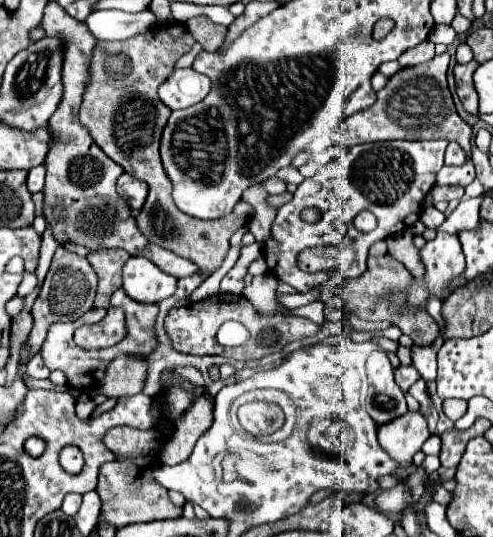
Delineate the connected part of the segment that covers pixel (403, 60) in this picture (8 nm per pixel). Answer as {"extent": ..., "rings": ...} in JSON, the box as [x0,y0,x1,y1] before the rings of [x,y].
{"extent":[399,41,435,67],"rings":[[[425,41],[409,51],[405,51],[401,57],[399,57],[399,63],[401,67],[413,67],[413,65],[419,65],[419,63],[425,63],[429,59],[435,57],[435,45],[431,41]]]}

